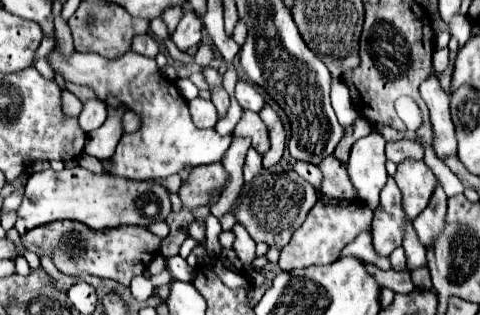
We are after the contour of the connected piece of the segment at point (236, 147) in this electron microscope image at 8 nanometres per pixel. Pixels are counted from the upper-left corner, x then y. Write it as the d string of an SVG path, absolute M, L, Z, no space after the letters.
M233 135L231 147L227 149L227 153L223 155L223 165L229 173L229 183L225 187L225 191L221 193L219 201L211 207L211 213L215 217L221 217L223 213L233 209L233 203L237 201L241 189L243 189L243 163L245 163L245 153L249 149L251 141L249 139L241 139Z

